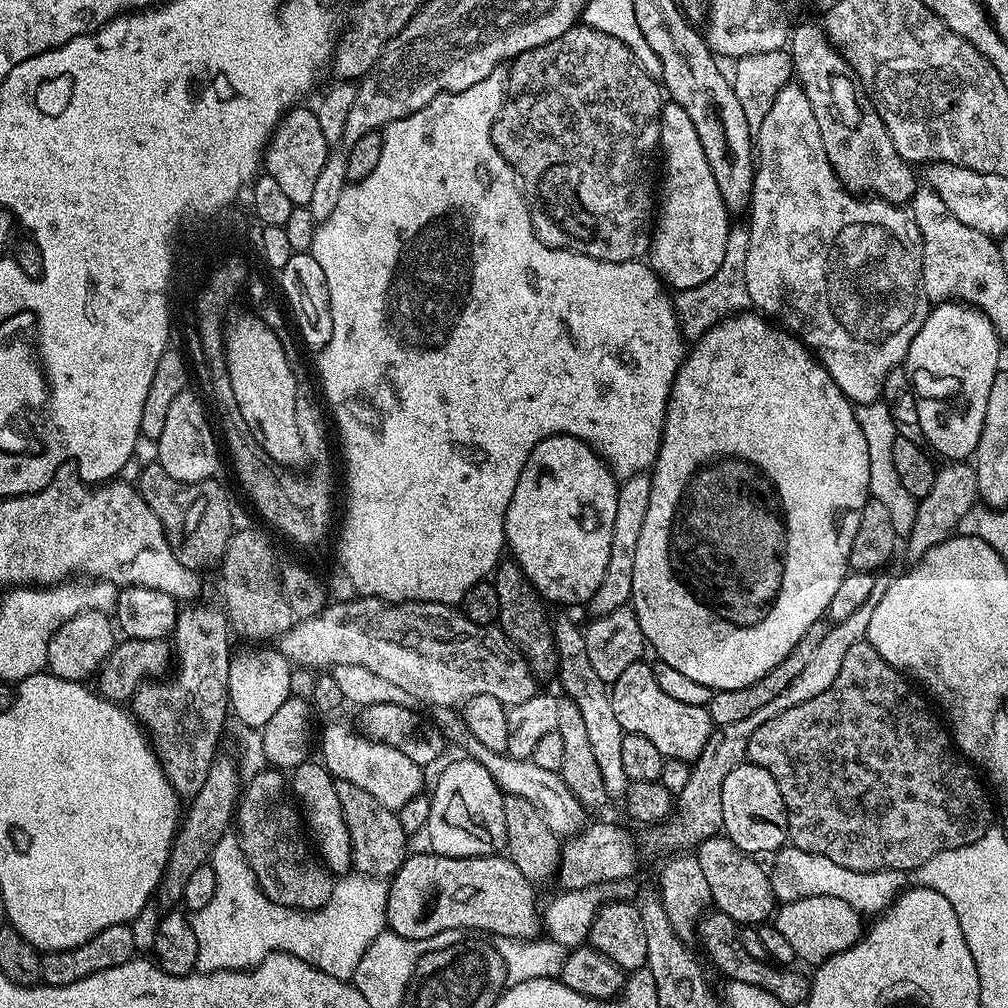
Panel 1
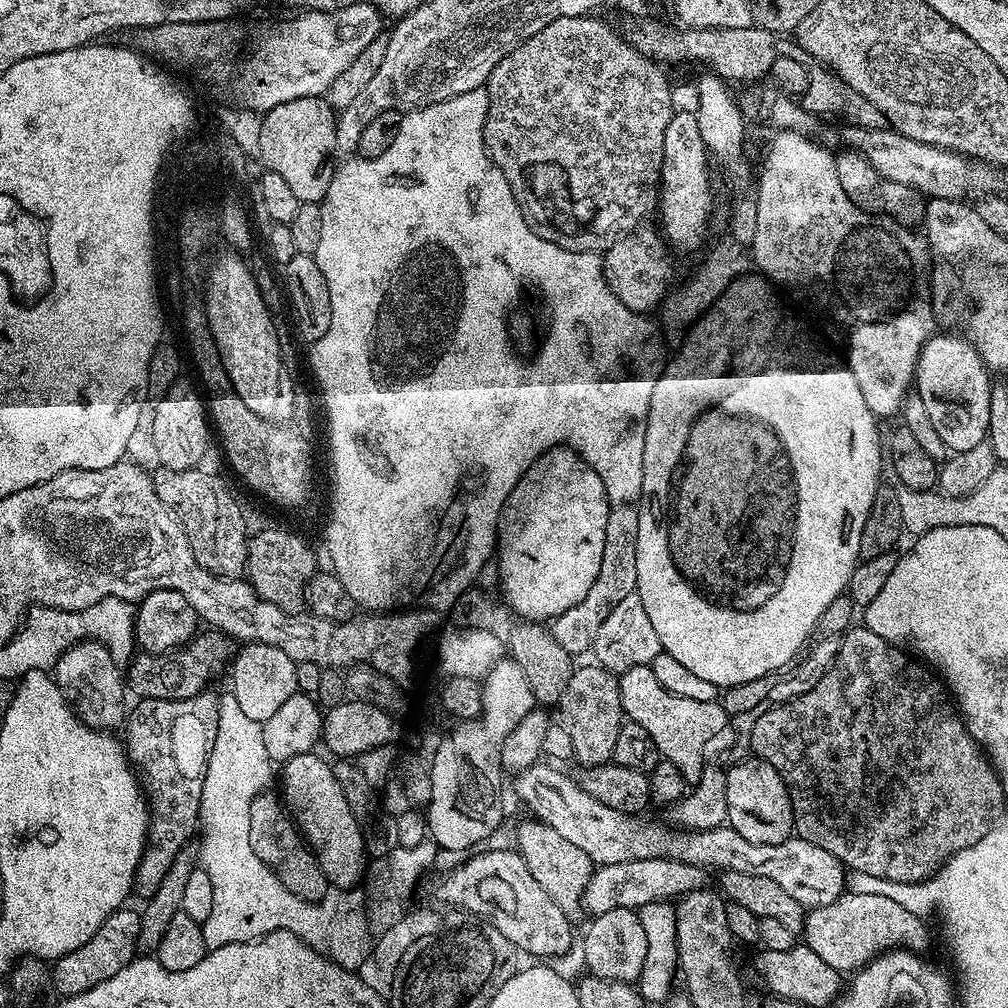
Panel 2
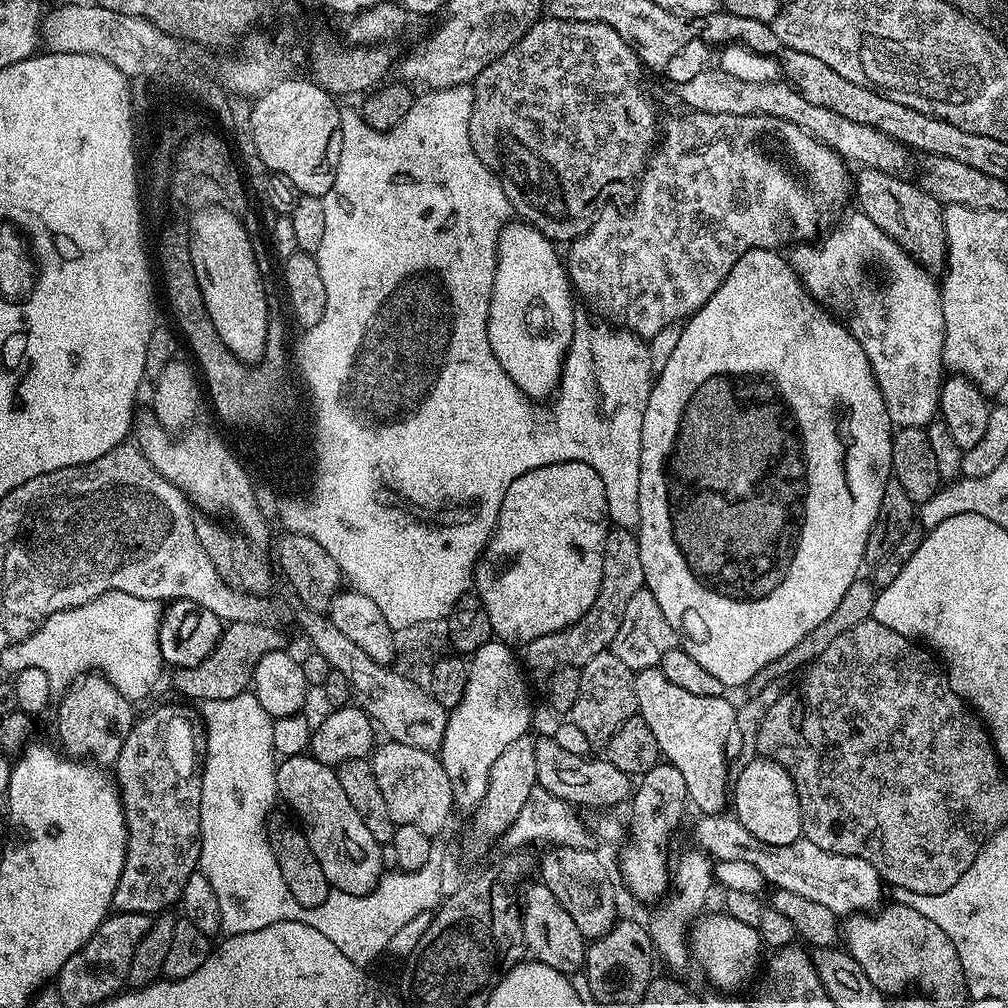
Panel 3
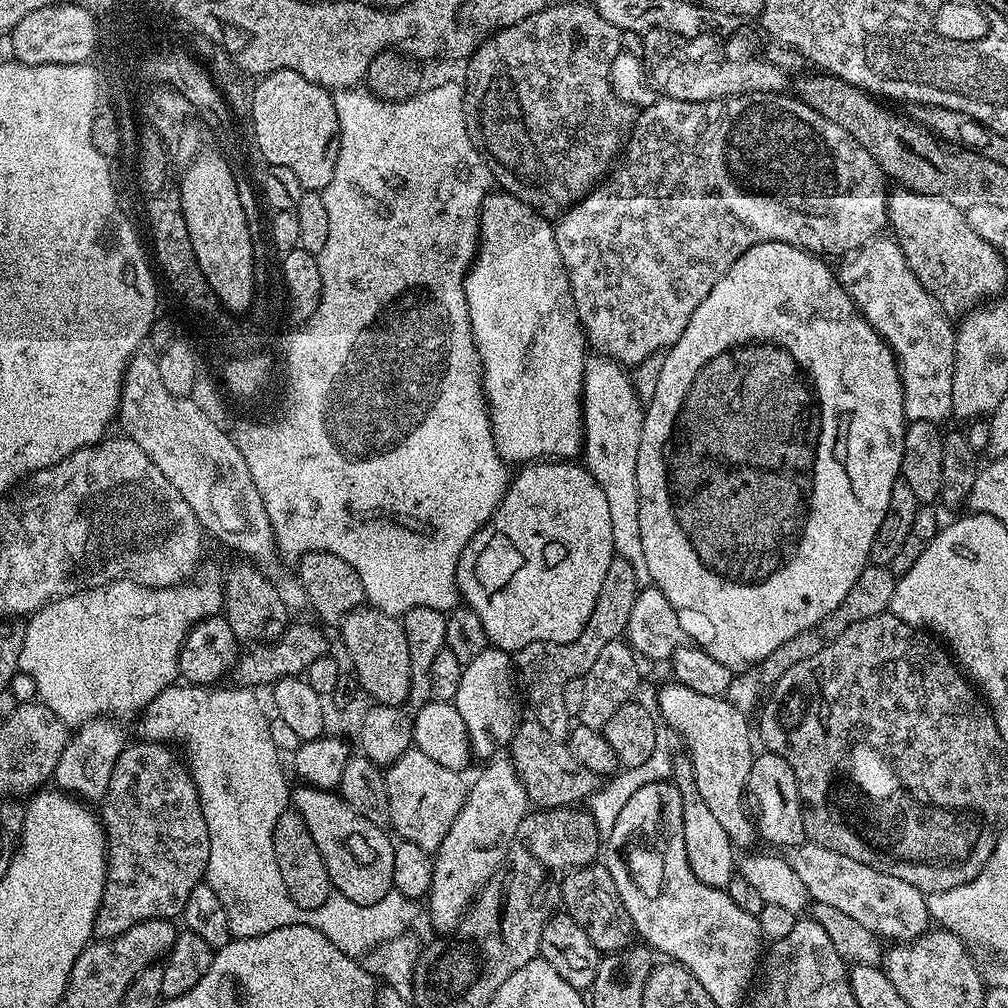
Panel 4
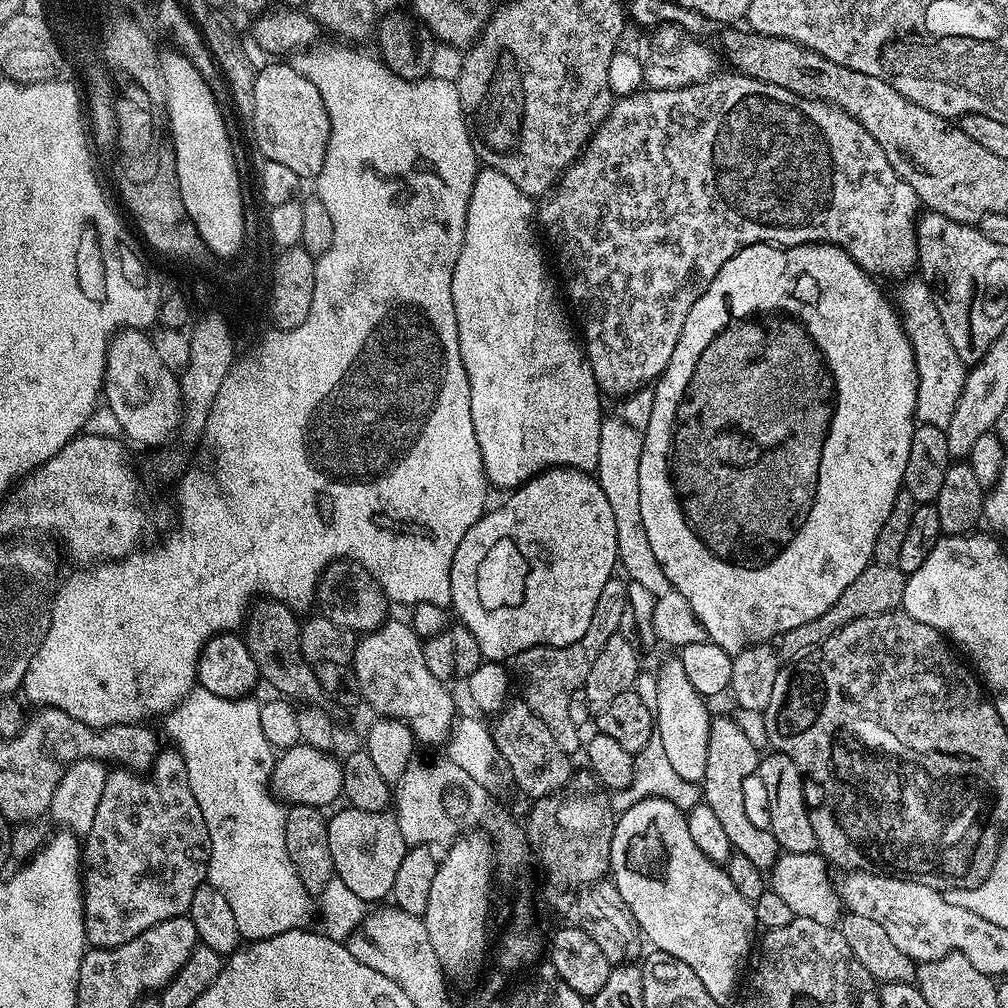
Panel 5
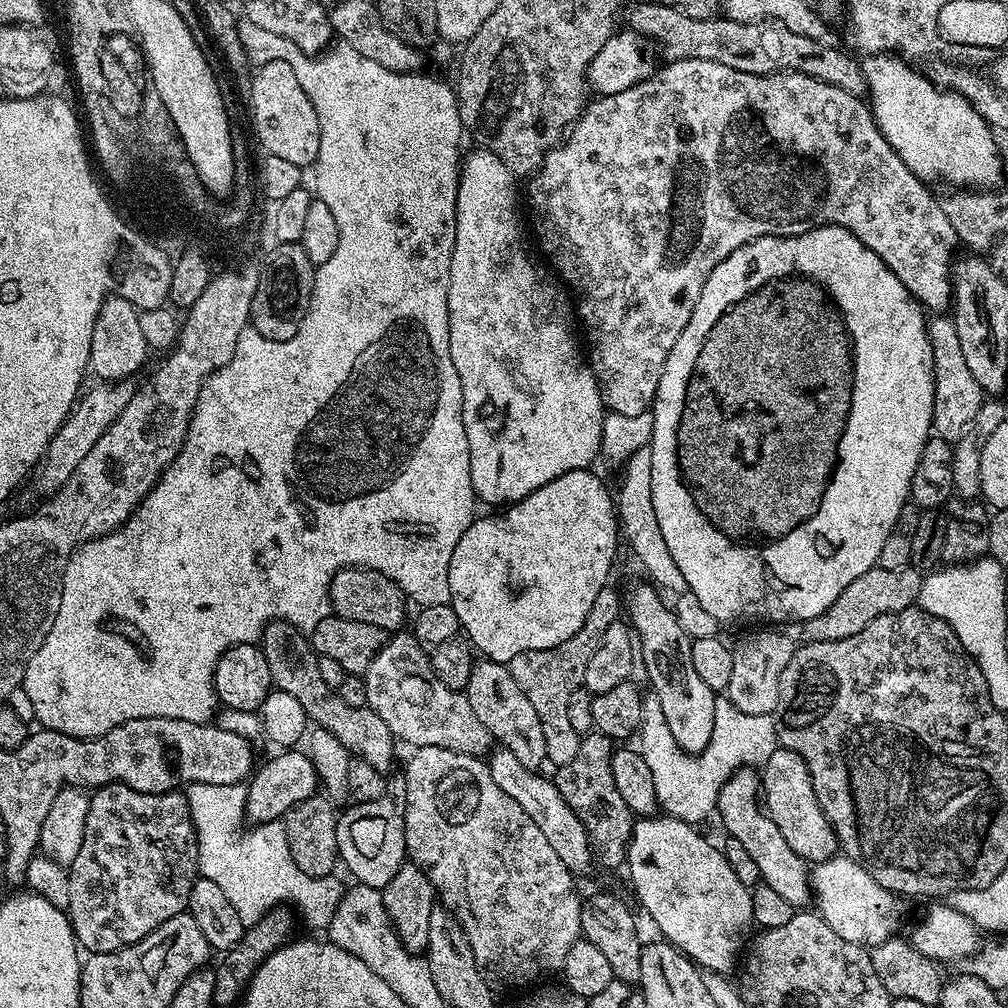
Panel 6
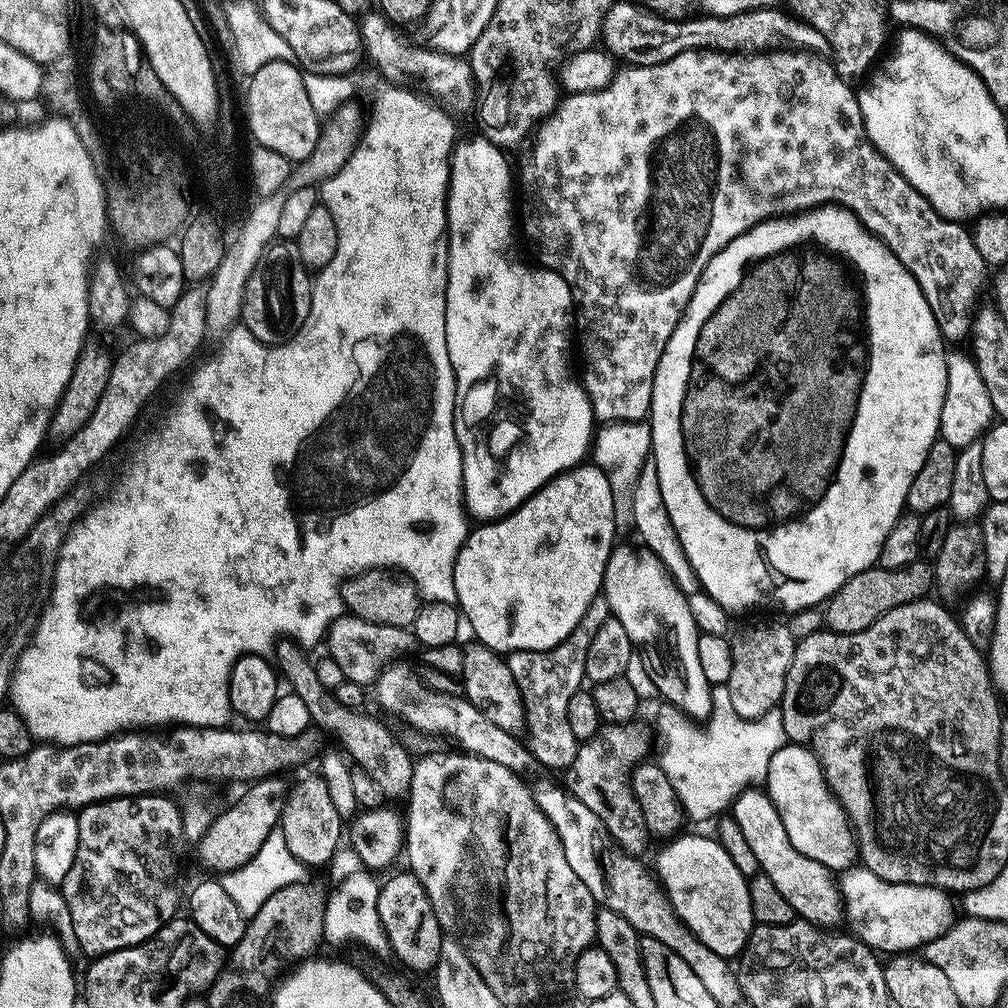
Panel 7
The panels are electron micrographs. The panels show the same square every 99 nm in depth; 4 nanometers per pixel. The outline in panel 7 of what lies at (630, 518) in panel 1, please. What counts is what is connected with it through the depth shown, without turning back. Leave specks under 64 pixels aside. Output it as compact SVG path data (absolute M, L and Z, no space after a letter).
M604 594L596 595L594 601L582 614L578 626L559 644L543 650L523 650L513 652L507 657L510 670L514 674L514 682L518 682L518 690L524 699L524 722L529 732L538 743L549 746L552 764L556 768L571 769L576 757L580 741L574 738L574 730L570 727L570 698L581 691L586 677L586 654L590 650L590 642L594 642L594 634L598 626L609 619L611 612Z

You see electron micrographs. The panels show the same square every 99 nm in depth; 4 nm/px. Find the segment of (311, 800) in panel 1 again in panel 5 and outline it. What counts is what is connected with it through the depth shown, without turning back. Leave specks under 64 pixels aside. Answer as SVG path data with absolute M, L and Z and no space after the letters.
M351 806L345 809L328 820L327 837L330 839L335 875L358 898L362 898L366 904L372 904L391 893L399 863L405 857L408 845L391 811L360 811Z

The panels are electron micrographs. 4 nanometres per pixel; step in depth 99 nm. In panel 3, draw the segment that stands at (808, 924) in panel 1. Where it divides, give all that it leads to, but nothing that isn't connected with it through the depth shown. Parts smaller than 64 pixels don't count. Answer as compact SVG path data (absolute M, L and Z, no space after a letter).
M888 902L871 914L853 914L847 917L842 924L842 944L848 955L854 958L854 962L862 966L866 978L874 982L879 992L900 994L907 989L904 988L907 984L913 984L916 987L913 989L919 990L937 1005L956 1004L960 999L965 999L964 971L958 962L958 952L954 950L954 944L950 942L950 938L946 938L942 926L930 922L930 918L918 914L918 910L910 906Z

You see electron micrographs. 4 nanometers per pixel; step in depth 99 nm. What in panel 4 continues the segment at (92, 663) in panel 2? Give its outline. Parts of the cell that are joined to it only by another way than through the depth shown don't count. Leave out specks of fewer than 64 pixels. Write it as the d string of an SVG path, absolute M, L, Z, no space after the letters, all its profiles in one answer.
M97 716L94 720L83 721L69 735L66 750L62 750L62 758L58 758L54 777L55 783L63 791L70 792L85 802L103 801L106 786L110 786L114 762L118 762L118 754L122 754L122 750L126 747L124 732L116 724L119 723L115 719Z

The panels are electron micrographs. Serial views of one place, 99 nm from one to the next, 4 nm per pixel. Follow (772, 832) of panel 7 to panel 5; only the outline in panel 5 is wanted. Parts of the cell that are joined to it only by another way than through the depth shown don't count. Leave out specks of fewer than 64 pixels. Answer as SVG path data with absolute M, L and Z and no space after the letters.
M716 716L710 726L710 740L706 754L706 774L702 781L703 803L714 810L724 829L726 838L730 838L733 849L745 855L761 870L771 869L778 855L778 845L774 834L763 823L755 824L744 809L744 783L757 775L762 759L756 753L752 740L728 716Z

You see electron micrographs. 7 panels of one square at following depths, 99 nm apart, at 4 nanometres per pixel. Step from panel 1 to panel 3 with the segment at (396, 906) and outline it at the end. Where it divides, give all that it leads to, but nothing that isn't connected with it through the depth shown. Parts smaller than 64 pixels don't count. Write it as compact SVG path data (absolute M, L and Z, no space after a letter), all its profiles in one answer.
M542 882L529 883L522 896L522 919L524 921L524 946L531 959L565 974L576 974L586 964L586 941L584 935L574 926L574 918L562 910L562 902L550 894Z

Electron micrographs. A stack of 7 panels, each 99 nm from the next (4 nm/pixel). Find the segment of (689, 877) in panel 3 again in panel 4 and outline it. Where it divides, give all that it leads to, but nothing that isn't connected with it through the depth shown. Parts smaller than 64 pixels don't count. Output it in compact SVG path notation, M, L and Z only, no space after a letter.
M688 755L672 756L670 780L682 794L682 838L686 842L686 858L690 862L690 870L694 870L694 874L706 886L727 889L737 867L738 856L735 856L737 853L730 838L726 838L726 830L722 830L714 813L706 807L702 794L698 794L698 786L694 782L694 766Z

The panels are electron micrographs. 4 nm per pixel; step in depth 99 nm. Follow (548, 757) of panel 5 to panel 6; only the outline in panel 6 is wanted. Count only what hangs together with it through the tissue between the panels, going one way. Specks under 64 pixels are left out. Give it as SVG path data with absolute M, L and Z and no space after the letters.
M487 658L477 659L470 670L466 695L475 717L489 731L493 741L500 748L510 750L510 754L514 754L522 766L539 769L540 763L544 764L548 760L546 737L542 734L538 710L530 706L529 698L522 694L518 682L514 682L514 674L507 664L499 664Z

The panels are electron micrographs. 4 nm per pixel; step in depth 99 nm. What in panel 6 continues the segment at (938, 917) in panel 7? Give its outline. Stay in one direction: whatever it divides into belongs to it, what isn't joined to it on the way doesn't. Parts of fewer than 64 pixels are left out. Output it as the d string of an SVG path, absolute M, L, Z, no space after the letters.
M837 854L815 865L810 872L810 883L815 911L828 923L830 930L846 938L846 942L875 946L886 942L895 933L892 931L896 928L897 897L849 856Z

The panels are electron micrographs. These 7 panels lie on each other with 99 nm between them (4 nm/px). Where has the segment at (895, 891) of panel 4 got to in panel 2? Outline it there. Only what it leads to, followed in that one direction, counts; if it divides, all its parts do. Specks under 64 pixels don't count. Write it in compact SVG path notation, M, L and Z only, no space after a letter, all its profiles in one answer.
M541 762L527 768L515 777L516 792L520 795L521 802L532 811L529 813L535 819L539 820L541 824L558 830L558 834L562 834L562 838L566 838L572 845L579 846L592 859L593 865L626 863L638 859L672 859L696 864L707 870L716 867L724 872L762 874L762 878L770 878L773 882L778 882L778 886L782 886L782 890L786 890L786 894L798 898L798 902L808 910L830 906L830 902L843 896L846 891L844 864L838 858L834 858L834 854L826 854L826 850L822 850L822 846L814 846L814 842L789 838L781 844L759 844L758 842L746 842L746 838L742 838L742 834L738 834L738 830L727 826L701 832L686 832L677 830L667 823L665 823L666 825L651 824L650 821L644 820L648 818L627 816L618 810L610 810L610 806L602 806L602 802L598 802L598 798L590 798L590 794L586 794L584 788L581 788L575 779L571 780L566 773L559 772L556 768L559 767L548 762Z

